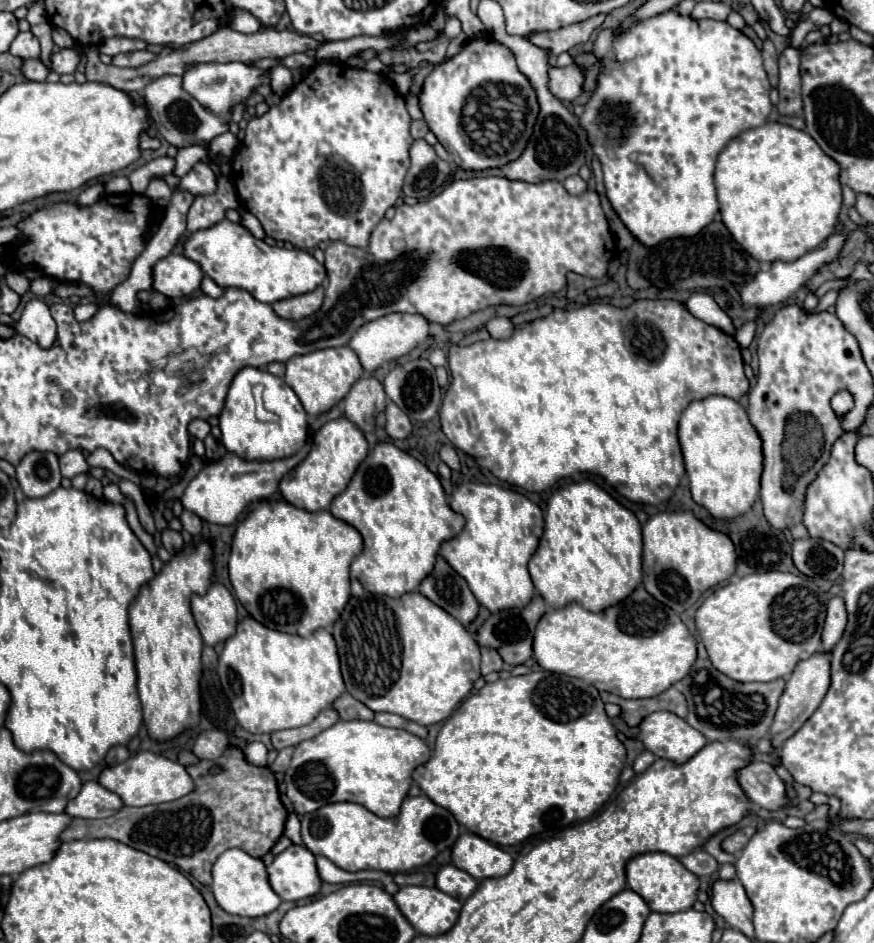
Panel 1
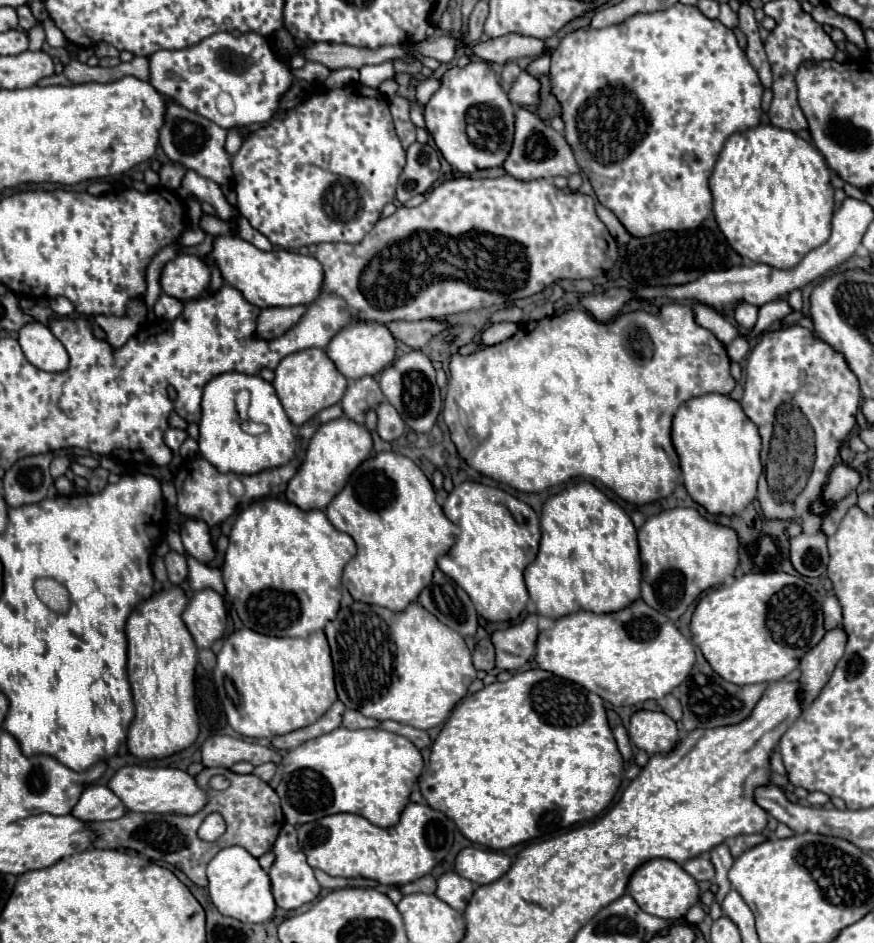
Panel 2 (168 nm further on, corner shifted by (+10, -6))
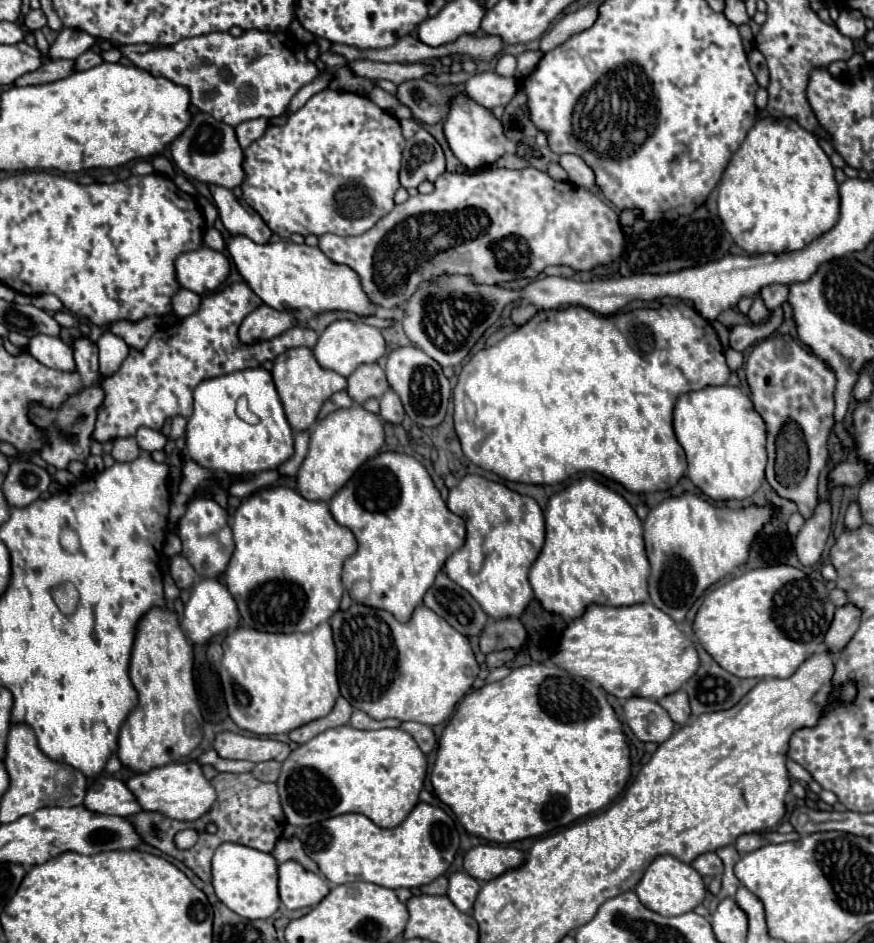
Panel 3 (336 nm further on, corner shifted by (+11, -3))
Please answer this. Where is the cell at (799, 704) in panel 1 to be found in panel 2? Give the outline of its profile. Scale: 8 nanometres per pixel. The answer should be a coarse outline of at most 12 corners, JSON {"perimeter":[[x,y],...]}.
{"perimeter":[[841,626],[801,658],[801,700],[811,702],[831,678],[847,634]]}

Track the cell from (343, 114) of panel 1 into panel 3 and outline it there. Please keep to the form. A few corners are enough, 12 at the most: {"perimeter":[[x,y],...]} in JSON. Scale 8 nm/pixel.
{"perimeter":[[320,91],[244,149],[272,233],[362,235],[394,207],[404,137]]}

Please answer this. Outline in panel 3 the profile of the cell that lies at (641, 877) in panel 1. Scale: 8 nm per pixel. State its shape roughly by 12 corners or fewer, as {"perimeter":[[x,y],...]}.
{"perimeter":[[672,855],[634,887],[642,905],[682,915],[702,903],[700,873]]}

